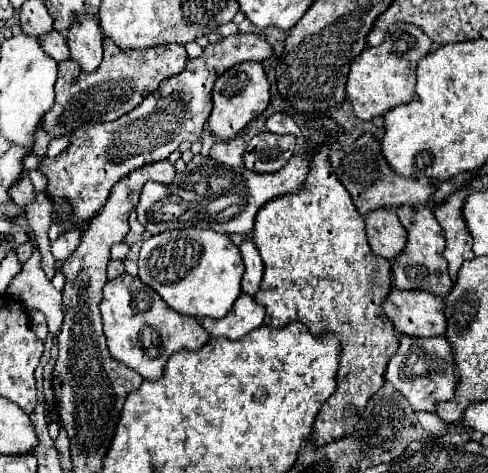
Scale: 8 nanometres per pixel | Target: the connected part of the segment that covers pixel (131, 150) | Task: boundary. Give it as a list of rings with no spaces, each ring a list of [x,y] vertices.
[[[237,33],[237,35],[225,37],[223,41],[219,41],[215,45],[207,45],[203,49],[201,57],[189,59],[187,67],[181,73],[165,79],[159,85],[159,89],[153,91],[151,95],[147,95],[147,99],[143,99],[143,103],[139,107],[135,107],[131,113],[127,113],[115,121],[109,121],[109,123],[87,123],[87,125],[79,127],[77,131],[73,131],[71,139],[69,139],[69,147],[61,155],[57,155],[55,159],[45,159],[39,167],[39,171],[49,181],[49,185],[47,185],[49,197],[55,203],[65,197],[73,205],[73,221],[65,223],[63,231],[67,231],[77,221],[85,221],[85,219],[91,219],[93,215],[97,215],[97,211],[105,205],[113,185],[117,181],[121,181],[125,175],[129,175],[131,171],[135,171],[147,163],[167,159],[181,145],[181,141],[191,141],[191,143],[197,141],[203,133],[203,125],[205,125],[205,121],[211,113],[211,107],[213,107],[213,103],[211,103],[213,83],[223,71],[227,71],[229,67],[233,67],[241,61],[263,61],[263,59],[269,59],[271,55],[273,55],[273,47],[261,35]]]

